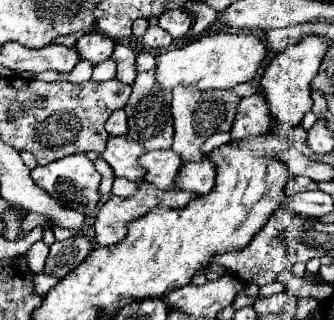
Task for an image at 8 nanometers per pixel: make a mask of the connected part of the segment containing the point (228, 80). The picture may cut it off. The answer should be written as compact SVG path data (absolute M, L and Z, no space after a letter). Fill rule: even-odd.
M219 32L213 36L205 36L201 40L189 42L183 48L167 50L157 54L155 76L161 88L173 90L177 84L195 86L197 90L213 90L213 88L233 88L235 84L249 82L261 62L267 56L267 48L261 38L245 32Z

